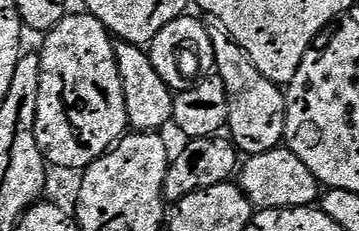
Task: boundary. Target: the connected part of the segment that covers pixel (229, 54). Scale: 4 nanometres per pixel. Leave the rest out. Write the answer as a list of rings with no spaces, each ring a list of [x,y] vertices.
[[[209,26],[210,42],[214,48],[213,64],[218,64],[216,76],[226,84],[228,91],[228,136],[239,154],[255,157],[283,144],[286,136],[286,95],[283,86],[268,79],[252,63],[252,59],[236,43],[224,26]]]

